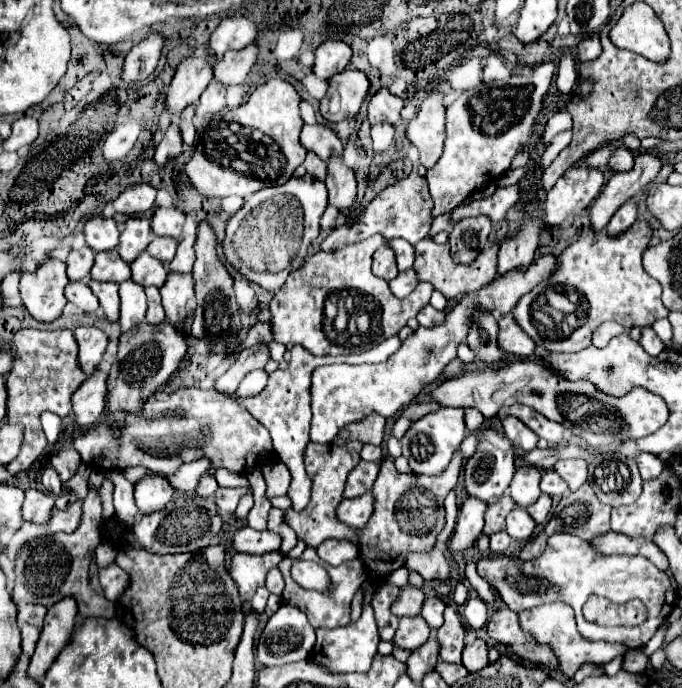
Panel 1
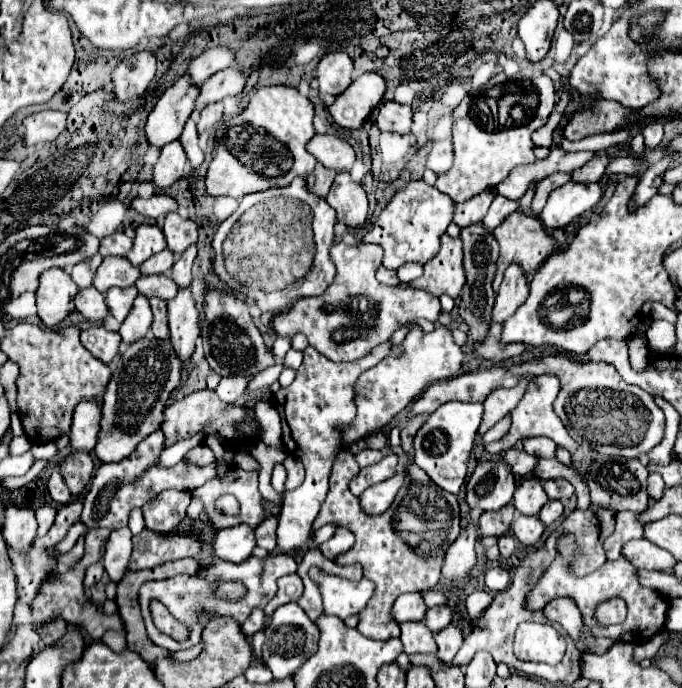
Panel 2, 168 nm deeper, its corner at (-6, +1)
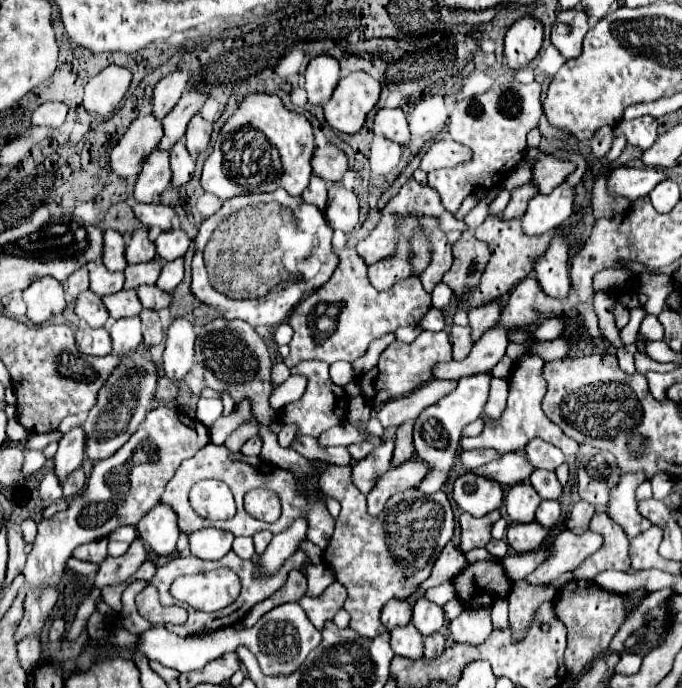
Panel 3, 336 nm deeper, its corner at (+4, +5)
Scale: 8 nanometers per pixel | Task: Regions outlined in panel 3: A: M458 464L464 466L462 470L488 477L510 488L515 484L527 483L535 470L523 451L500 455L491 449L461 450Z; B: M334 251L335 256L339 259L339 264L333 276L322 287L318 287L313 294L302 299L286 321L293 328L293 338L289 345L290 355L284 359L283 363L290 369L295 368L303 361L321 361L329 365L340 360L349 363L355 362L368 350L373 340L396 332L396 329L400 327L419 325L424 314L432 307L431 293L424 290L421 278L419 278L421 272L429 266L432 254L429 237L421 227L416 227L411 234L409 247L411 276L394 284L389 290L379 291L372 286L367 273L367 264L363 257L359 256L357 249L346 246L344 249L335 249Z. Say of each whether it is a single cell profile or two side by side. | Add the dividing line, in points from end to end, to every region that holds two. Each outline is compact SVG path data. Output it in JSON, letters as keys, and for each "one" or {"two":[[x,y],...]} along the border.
{"A":{"two":[[501,456],[485,463],[470,470]]},"B":"one"}

